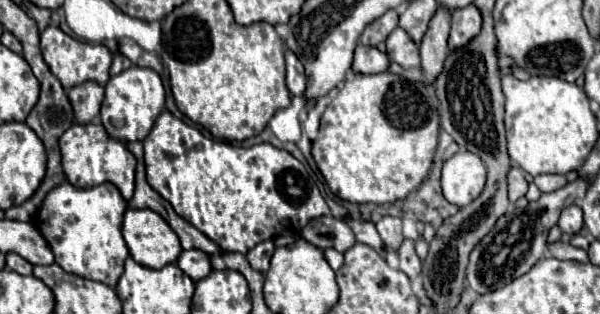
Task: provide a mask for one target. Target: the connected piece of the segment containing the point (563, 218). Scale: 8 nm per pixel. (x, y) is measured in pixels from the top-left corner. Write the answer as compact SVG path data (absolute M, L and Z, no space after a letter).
M575 204L567 206L567 208L561 212L557 226L561 228L561 232L577 234L577 232L581 230L581 226L583 226L583 212L581 212L581 208L575 206Z

